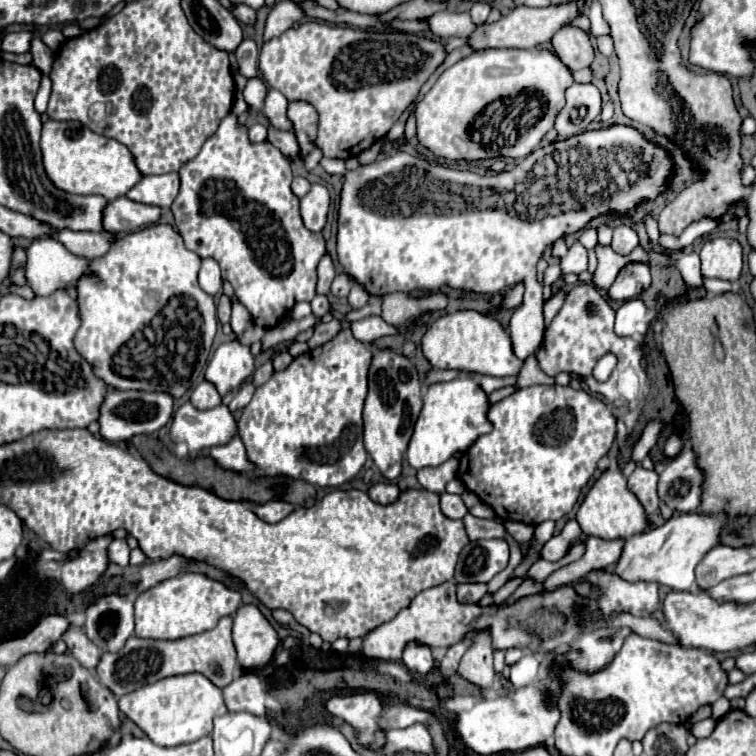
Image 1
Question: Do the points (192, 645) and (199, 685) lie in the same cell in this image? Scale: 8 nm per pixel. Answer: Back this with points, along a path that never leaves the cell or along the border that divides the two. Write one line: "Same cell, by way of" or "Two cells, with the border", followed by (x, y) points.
Two cells, with the border (144, 686), (154, 684), (157, 680), (162, 680), (169, 676), (200, 672), (203, 676), (209, 678), (215, 686), (222, 689)

